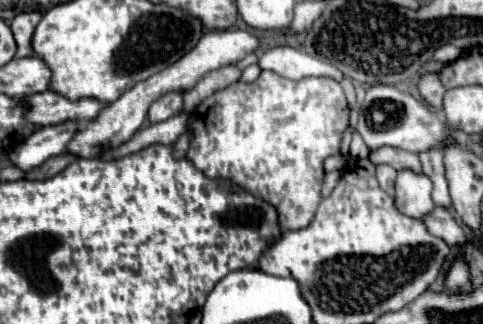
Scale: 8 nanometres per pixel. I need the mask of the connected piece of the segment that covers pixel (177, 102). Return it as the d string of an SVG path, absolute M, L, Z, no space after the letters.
M170 91L152 103L148 117L150 117L150 123L162 123L182 113L182 109L184 109L184 91Z

